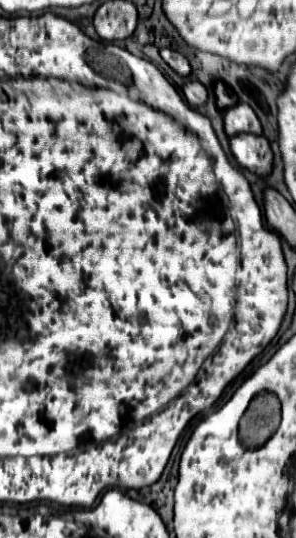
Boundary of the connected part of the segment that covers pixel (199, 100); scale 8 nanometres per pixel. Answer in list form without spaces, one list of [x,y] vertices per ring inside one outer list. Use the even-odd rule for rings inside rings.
[[[197,80],[185,82],[185,86],[183,86],[183,96],[185,96],[185,100],[187,100],[193,108],[197,108],[197,106],[201,106],[201,104],[207,102],[207,90],[205,90],[205,86],[203,86],[201,82],[197,82]]]

